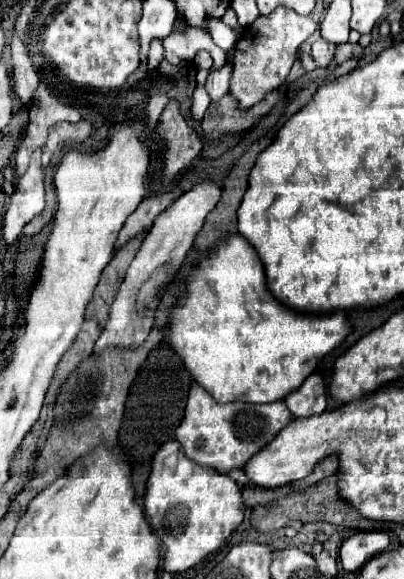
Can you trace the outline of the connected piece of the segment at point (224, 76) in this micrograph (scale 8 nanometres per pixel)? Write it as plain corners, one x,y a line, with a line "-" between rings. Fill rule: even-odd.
226,64
220,70
210,70
208,82
206,82
206,92
210,94
212,102
218,102
222,96
228,94
228,84
230,84
230,76
232,76
232,66

